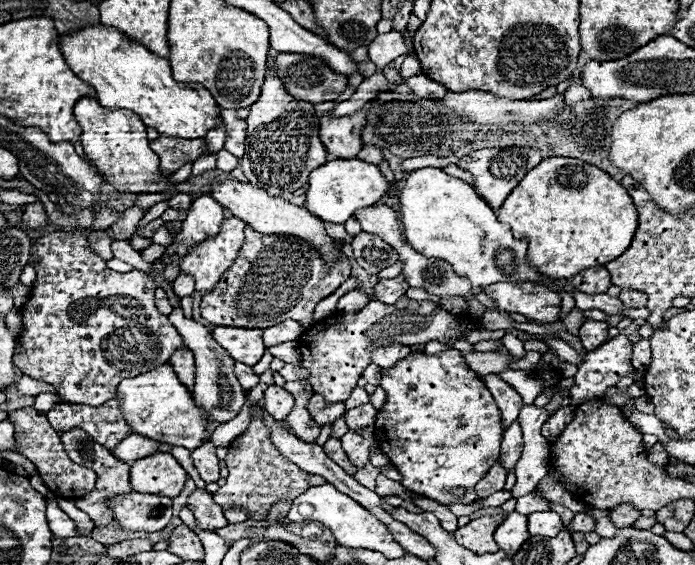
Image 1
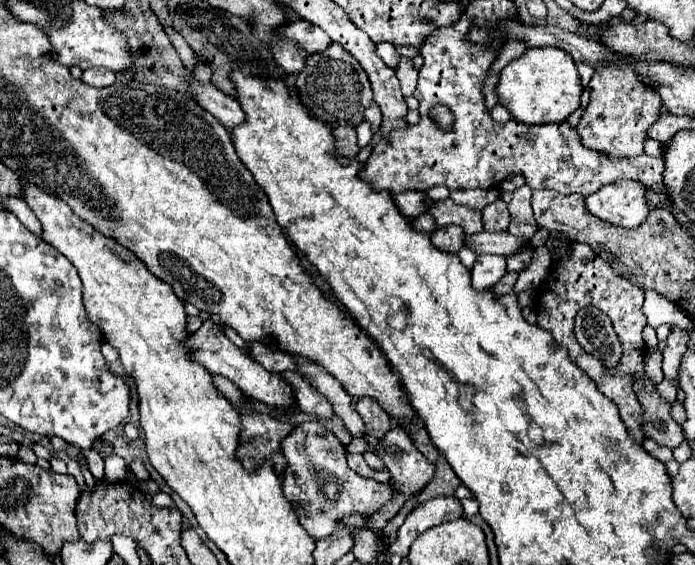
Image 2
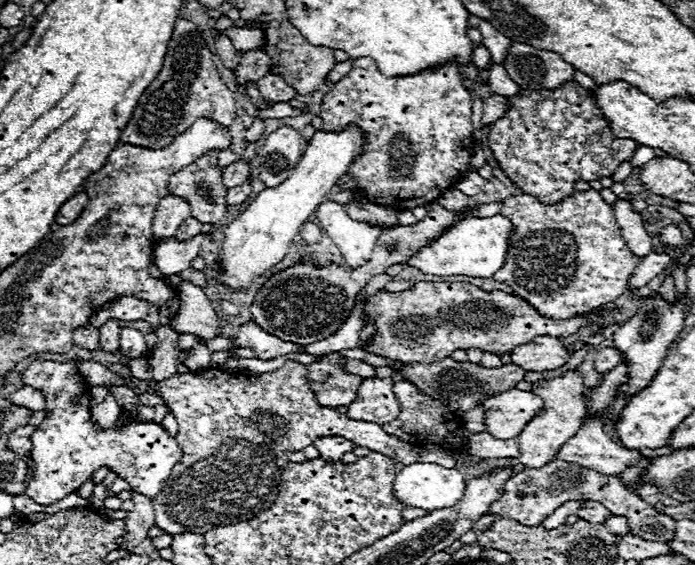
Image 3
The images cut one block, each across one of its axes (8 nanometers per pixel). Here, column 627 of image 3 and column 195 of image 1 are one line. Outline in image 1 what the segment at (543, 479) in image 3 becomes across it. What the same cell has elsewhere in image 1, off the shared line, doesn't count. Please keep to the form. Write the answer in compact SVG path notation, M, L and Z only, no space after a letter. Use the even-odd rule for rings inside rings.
M196 488L188 496L186 508L196 516L196 522L202 530L214 530L214 528L222 528L224 524L228 524L222 508L212 500L212 494L206 490Z

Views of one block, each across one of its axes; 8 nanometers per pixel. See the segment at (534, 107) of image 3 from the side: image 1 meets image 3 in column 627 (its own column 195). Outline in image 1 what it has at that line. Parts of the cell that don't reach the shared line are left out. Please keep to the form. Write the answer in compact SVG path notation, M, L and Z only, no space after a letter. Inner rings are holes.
M160 136L150 142L150 148L160 158L160 172L172 174L188 162L198 160L200 156L208 154L204 138L174 138L174 136Z

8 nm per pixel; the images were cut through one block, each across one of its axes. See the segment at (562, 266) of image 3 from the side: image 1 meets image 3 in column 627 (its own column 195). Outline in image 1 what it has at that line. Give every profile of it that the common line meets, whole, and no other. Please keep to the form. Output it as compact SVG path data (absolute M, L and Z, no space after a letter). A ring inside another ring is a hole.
M234 216L232 218L224 218L224 222L220 226L220 232L216 236L202 240L194 248L190 248L188 254L184 254L180 258L180 272L190 274L194 278L196 292L204 294L204 292L210 292L212 288L216 288L220 276L232 266L232 260L236 260L236 256L238 256L240 244L244 240L244 226L246 224L240 218L234 218Z

